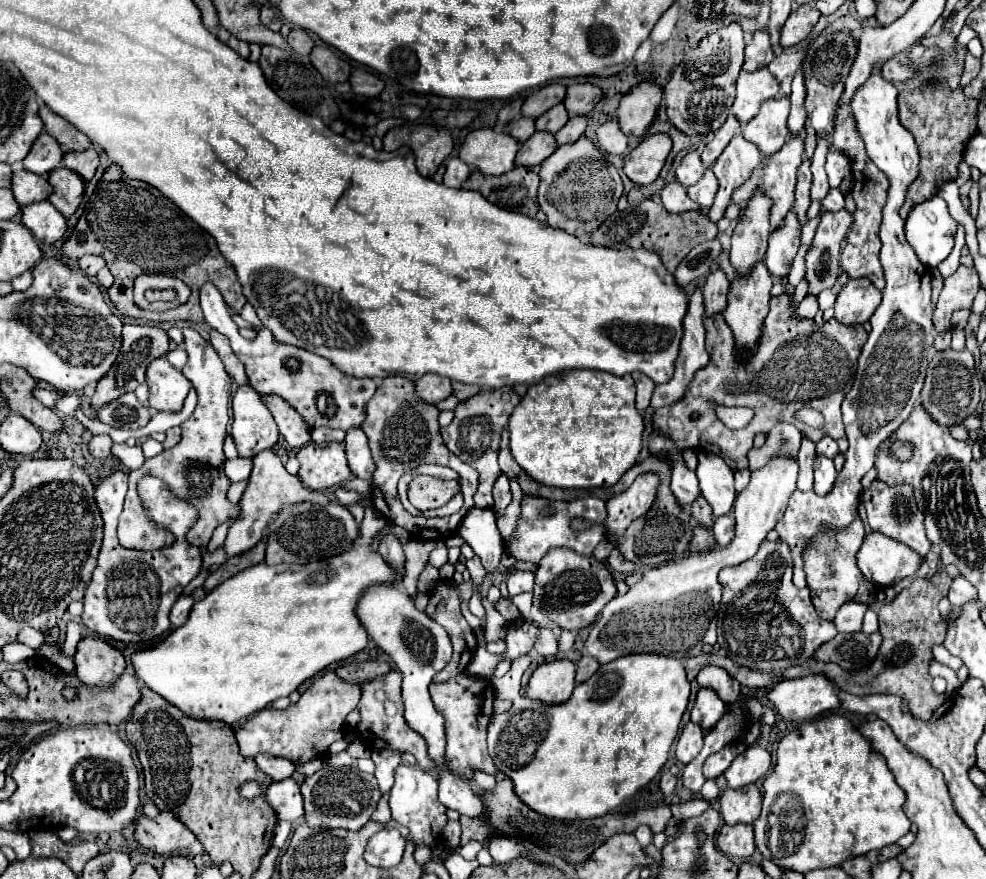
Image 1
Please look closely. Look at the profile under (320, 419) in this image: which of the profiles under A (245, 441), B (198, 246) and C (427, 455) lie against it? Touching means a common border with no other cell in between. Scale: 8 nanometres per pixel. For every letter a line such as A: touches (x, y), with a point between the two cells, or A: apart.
A: touches (254, 389)
B: touches (220, 295)
C: touches (367, 403)

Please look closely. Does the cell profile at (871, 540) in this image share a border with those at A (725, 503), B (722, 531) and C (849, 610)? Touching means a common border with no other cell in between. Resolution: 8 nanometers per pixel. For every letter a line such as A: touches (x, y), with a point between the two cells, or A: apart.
A: apart
B: apart
C: apart

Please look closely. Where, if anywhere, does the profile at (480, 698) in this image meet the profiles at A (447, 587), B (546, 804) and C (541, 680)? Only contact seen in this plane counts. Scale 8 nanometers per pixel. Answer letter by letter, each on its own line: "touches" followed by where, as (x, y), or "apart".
A: touches (448, 679)
B: touches (487, 747)
C: apart

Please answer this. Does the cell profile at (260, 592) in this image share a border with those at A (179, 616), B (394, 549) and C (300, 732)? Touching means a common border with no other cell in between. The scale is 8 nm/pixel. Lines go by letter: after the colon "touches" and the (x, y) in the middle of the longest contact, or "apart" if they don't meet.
A: touches (187, 617)
B: touches (386, 561)
C: touches (253, 715)

